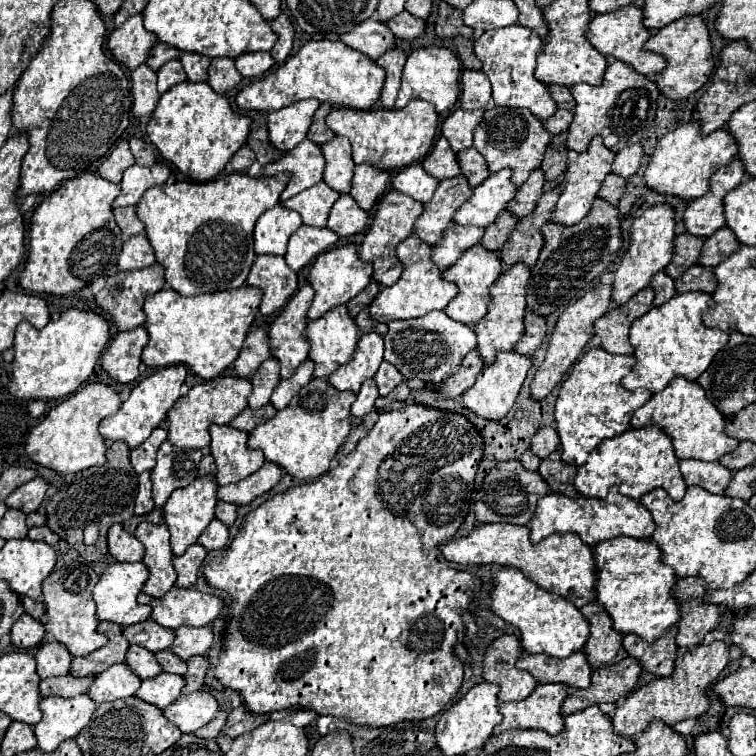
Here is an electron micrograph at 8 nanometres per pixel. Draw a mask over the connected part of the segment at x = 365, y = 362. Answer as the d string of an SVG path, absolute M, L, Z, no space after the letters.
M375 331L363 335L359 339L359 347L355 351L353 361L349 361L347 365L341 365L337 369L337 373L333 373L329 377L329 383L337 389L337 391L353 391L357 393L361 383L365 379L375 377L381 361L383 361L383 337Z

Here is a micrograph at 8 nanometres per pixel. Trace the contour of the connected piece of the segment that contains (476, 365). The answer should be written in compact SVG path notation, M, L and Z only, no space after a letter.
M477 351L467 353L459 371L439 385L439 393L445 397L459 397L469 387L473 387L473 381L477 379L477 375L483 367L485 367L485 363L481 361L481 355Z

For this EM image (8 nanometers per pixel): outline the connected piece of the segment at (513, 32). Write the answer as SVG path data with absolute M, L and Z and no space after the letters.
M523 25L485 31L479 39L475 39L475 55L483 63L483 73L489 77L493 85L495 105L525 107L543 121L557 111L555 101L549 99L549 87L535 79L535 65L543 47L545 47L545 41L537 37L531 29L525 29Z

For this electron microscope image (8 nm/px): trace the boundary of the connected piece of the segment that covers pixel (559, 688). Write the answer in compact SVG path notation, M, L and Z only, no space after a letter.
M539 683L535 691L523 701L501 703L503 721L501 733L511 729L541 729L551 735L563 731L565 721L561 715L561 703L569 695L569 687L561 683Z

